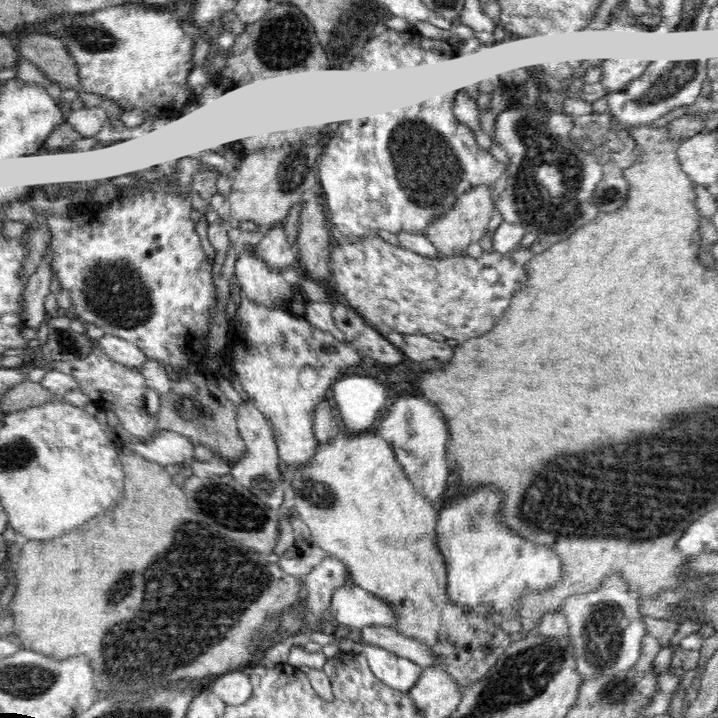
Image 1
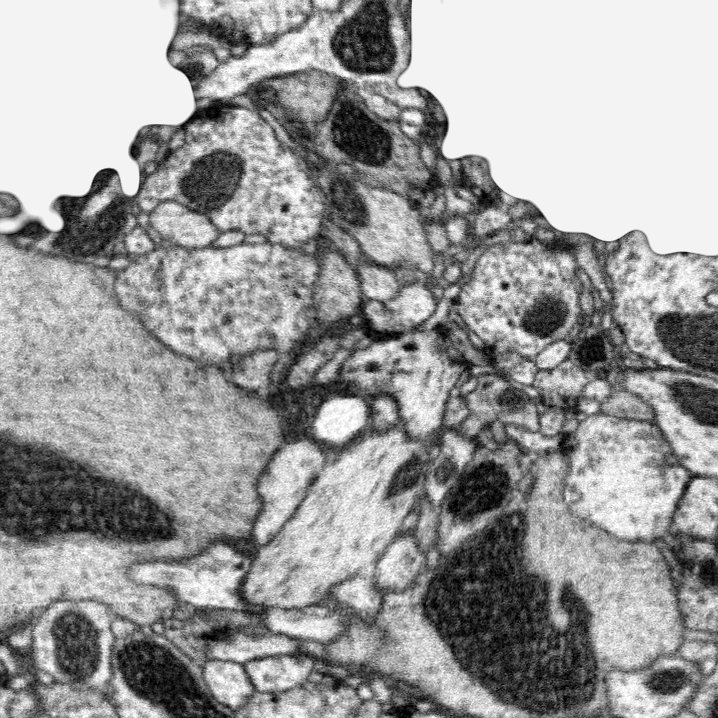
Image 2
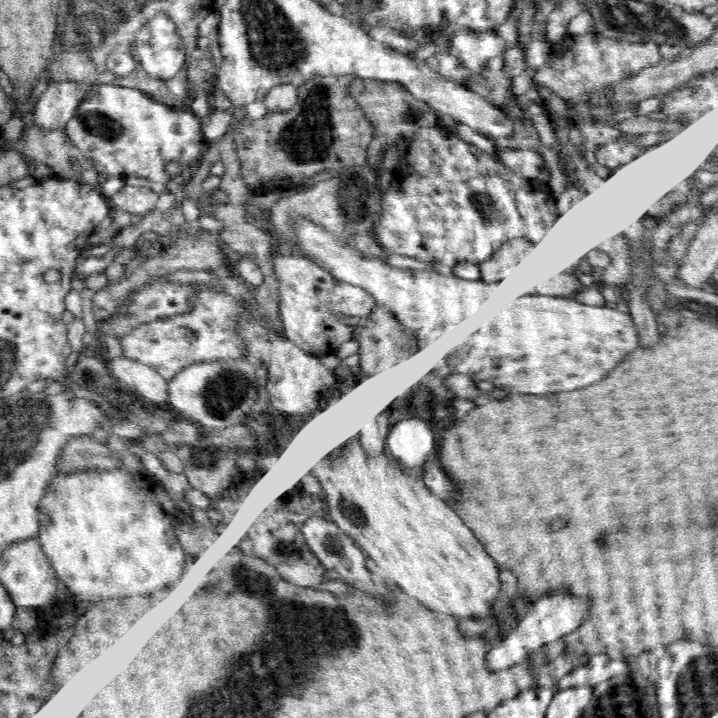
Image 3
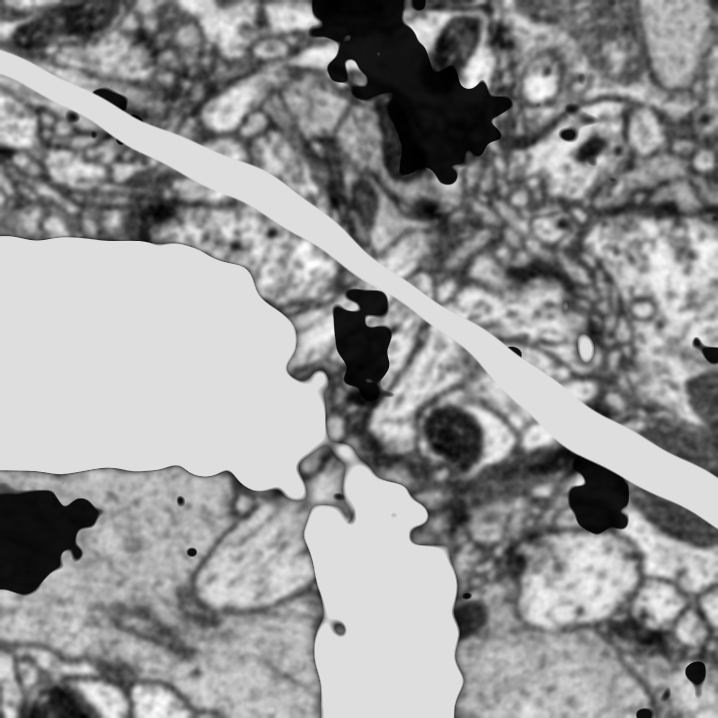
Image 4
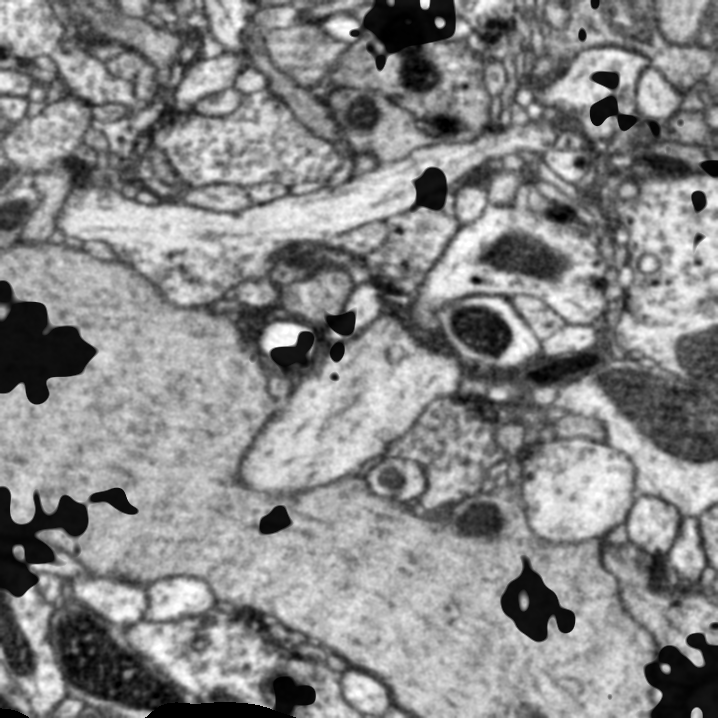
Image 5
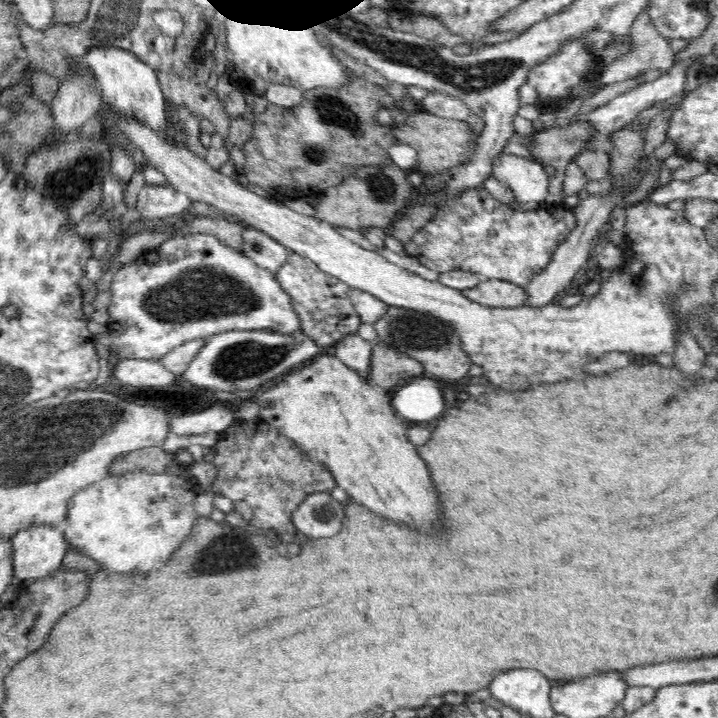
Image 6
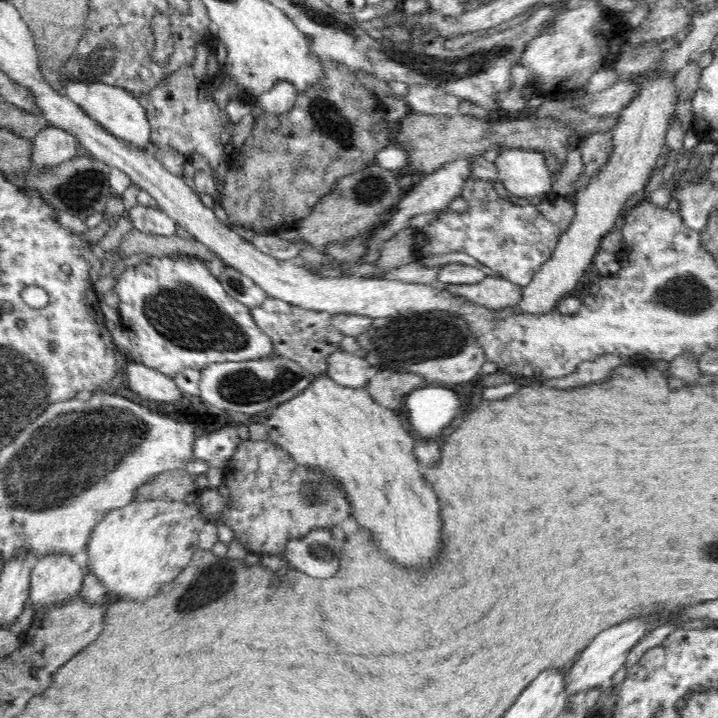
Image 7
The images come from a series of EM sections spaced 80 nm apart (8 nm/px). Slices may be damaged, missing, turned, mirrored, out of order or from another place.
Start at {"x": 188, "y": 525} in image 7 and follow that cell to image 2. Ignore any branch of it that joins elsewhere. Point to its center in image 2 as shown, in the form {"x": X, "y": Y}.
{"x": 619, "y": 472}

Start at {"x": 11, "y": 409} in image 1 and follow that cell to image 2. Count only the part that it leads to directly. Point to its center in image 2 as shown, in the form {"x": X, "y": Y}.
{"x": 625, "y": 405}

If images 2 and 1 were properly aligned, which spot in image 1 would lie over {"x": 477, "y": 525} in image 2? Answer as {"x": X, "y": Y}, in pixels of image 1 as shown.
{"x": 230, "y": 531}

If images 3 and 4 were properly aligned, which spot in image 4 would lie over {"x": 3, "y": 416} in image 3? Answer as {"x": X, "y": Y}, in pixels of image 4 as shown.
{"x": 704, "y": 449}

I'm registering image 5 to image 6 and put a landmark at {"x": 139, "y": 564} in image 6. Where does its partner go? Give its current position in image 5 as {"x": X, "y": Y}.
{"x": 558, "y": 530}

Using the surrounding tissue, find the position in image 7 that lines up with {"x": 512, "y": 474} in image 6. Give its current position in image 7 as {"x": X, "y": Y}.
{"x": 524, "y": 483}

